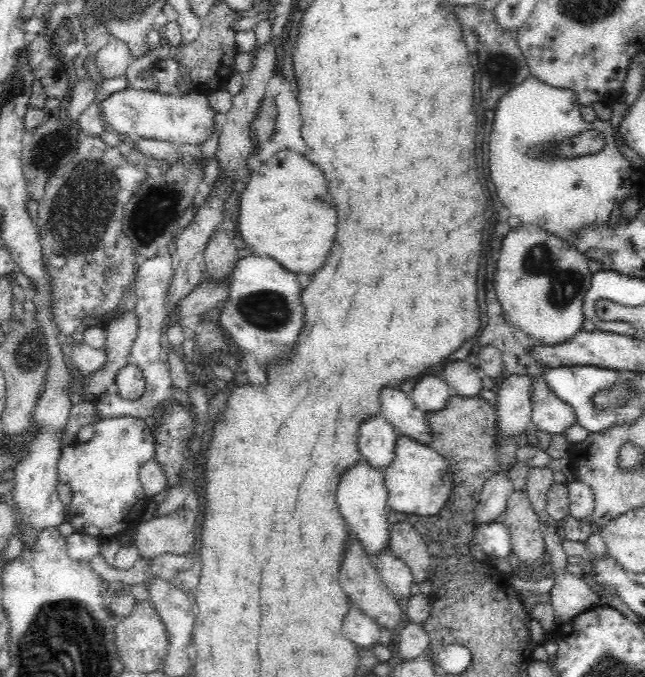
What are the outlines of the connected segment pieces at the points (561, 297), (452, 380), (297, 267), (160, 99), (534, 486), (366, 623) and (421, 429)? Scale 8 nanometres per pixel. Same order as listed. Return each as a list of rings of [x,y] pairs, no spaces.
[[[512,228],[500,250],[494,290],[508,324],[520,327],[535,344],[562,344],[583,330],[584,296],[591,285],[588,259],[564,239],[542,228]]]
[[[466,361],[447,364],[444,369],[444,381],[451,386],[453,394],[462,397],[478,397],[482,390],[482,381],[477,365]]]
[[[290,149],[274,153],[265,162],[256,163],[242,191],[237,210],[237,239],[242,246],[248,246],[248,250],[254,255],[268,254],[290,272],[312,276],[316,270],[324,266],[334,236],[336,236],[336,208],[334,200],[328,194],[326,178],[316,164],[312,164],[302,154]]]
[[[138,86],[113,92],[106,97],[106,100],[99,103],[99,107],[106,127],[128,140],[142,137],[144,139],[168,141],[175,148],[184,144],[201,146],[214,131],[214,114],[216,112],[210,108],[207,96],[203,92],[188,92],[188,94],[177,95],[167,90],[154,92],[153,90],[144,90]]]
[[[532,468],[528,474],[525,493],[542,524],[550,521],[546,512],[547,492],[553,485],[553,471],[550,468]]]
[[[351,605],[342,623],[342,634],[357,647],[370,649],[378,642],[381,626]]]
[[[386,386],[380,392],[381,416],[392,424],[398,435],[405,435],[429,447],[432,441],[429,425],[414,401],[396,386]]]

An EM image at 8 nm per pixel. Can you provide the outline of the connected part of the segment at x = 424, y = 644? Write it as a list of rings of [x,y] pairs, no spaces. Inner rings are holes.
[[[405,621],[404,628],[395,638],[399,645],[394,650],[394,660],[407,661],[428,655],[429,638],[422,624]]]

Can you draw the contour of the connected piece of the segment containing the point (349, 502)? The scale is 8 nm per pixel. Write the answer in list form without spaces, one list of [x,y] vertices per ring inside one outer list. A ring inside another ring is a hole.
[[[361,458],[354,467],[342,474],[336,492],[339,511],[349,526],[350,532],[358,538],[362,549],[371,558],[374,554],[387,551],[392,526],[388,522],[390,510],[387,503],[388,493],[383,473],[370,467],[368,462]]]

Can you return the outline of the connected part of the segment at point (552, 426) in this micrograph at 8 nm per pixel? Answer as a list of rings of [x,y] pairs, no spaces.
[[[543,376],[534,377],[530,388],[532,426],[550,435],[562,434],[577,424],[575,411],[552,392]]]

